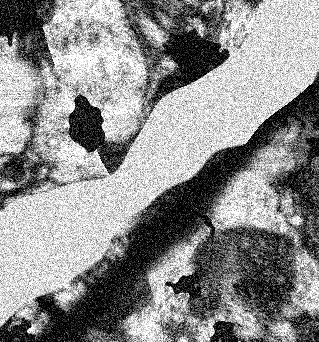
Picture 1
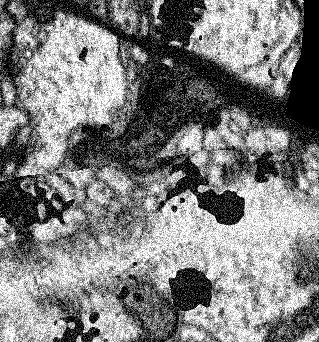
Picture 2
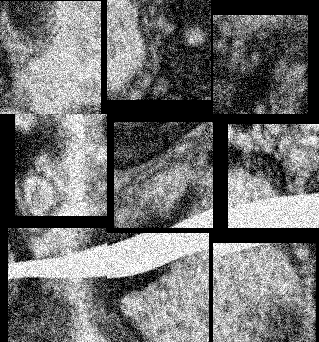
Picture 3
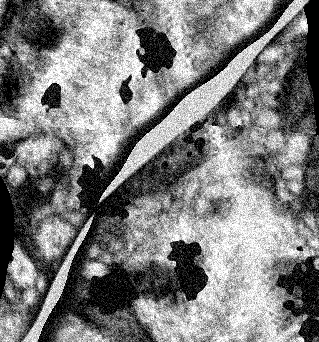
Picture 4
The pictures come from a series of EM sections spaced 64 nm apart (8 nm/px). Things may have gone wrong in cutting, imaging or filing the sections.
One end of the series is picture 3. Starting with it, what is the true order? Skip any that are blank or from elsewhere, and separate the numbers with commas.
3, 2, 4, 1

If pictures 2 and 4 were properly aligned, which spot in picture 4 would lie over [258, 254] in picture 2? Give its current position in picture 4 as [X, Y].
[236, 302]

